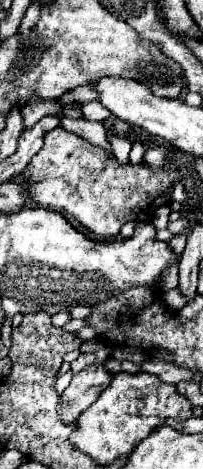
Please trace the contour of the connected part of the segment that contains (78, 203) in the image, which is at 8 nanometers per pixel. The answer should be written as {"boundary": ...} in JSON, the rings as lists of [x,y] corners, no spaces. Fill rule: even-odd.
{"boundary":[[[61,126],[43,136],[43,148],[31,158],[21,176],[27,180],[33,202],[71,214],[99,240],[115,238],[127,222],[151,222],[155,210],[171,202],[173,184],[181,182],[181,174],[169,160],[157,172],[151,172],[145,162],[121,164],[109,150],[89,144]]]}

